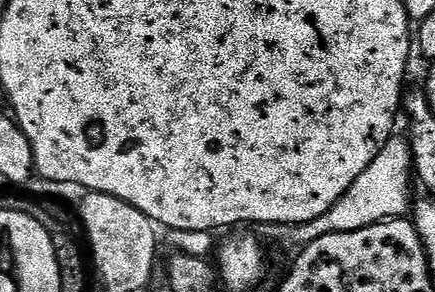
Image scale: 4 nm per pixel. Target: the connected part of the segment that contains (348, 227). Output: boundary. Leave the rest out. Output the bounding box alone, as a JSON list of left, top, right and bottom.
[261,136,414,252]

